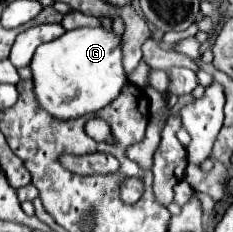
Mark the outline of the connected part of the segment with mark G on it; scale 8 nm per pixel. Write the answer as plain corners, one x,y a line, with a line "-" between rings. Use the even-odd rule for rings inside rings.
75,28
51,42
39,44
29,64
39,106
57,120
75,120
111,104
127,84
119,46
121,36
105,28

